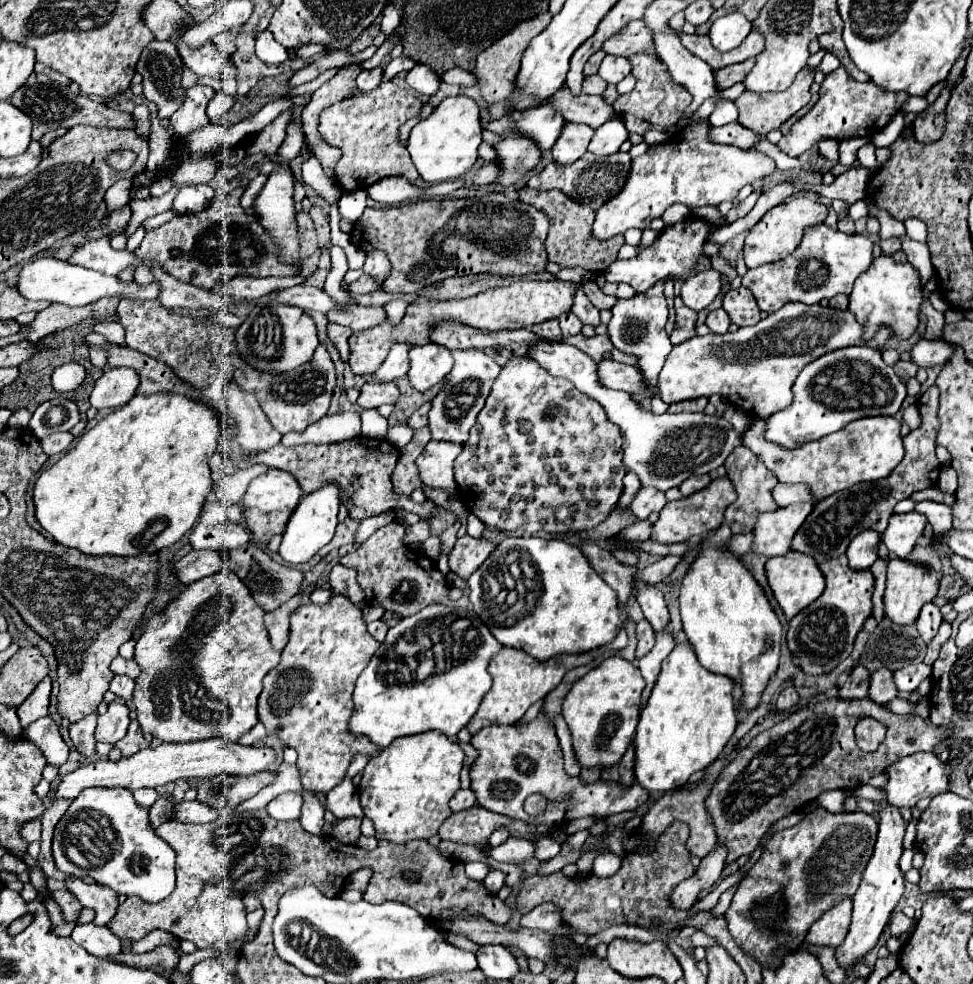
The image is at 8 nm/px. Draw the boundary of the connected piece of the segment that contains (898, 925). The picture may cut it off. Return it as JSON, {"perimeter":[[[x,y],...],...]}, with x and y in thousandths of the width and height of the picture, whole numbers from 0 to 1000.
{"perimeter":[[[919,928],[919,932],[915,934],[915,946],[917,946],[917,950],[927,950],[927,948],[933,948],[933,944],[935,944],[935,940],[937,940],[939,936],[937,934],[933,934],[929,928]]]}

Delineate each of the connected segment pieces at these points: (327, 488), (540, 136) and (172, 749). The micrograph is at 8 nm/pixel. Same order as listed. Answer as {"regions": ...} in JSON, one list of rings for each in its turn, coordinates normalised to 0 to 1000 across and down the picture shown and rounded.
{"regions":[[[[337,491],[331,497],[314,503],[308,513],[304,515],[304,519],[300,521],[294,540],[290,544],[290,552],[288,552],[288,566],[298,572],[298,574],[308,574],[319,570],[333,554],[337,554],[343,546],[343,538],[347,534],[345,523],[347,523],[347,515],[349,515],[349,507],[347,507],[347,493],[345,491]]],[[[559,105],[551,111],[543,111],[539,115],[528,115],[520,121],[516,119],[512,123],[496,126],[496,130],[508,135],[514,133],[518,135],[522,131],[536,133],[539,137],[545,137],[553,145],[555,153],[563,153],[571,145],[580,125],[582,121],[578,119],[578,115],[567,105]]],[[[212,751],[197,755],[166,755],[160,761],[152,759],[142,763],[136,769],[125,769],[123,773],[99,773],[90,775],[74,786],[70,786],[60,802],[55,804],[58,812],[78,812],[82,804],[90,800],[127,800],[127,802],[146,802],[146,800],[164,800],[183,792],[210,792],[226,786],[234,788],[261,788],[275,782],[284,773],[284,765],[277,759],[251,759],[247,755],[232,755],[230,751]]]]}

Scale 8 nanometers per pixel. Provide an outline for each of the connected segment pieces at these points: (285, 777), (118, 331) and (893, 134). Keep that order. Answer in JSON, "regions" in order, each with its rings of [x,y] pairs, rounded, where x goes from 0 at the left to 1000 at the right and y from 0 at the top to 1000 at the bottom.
{"regions":[[[[290,773],[290,775],[286,777],[282,796],[277,796],[275,800],[271,800],[261,812],[255,812],[253,816],[245,818],[243,826],[253,824],[253,822],[271,822],[273,816],[277,816],[282,810],[286,810],[286,808],[292,806],[292,804],[304,804],[304,806],[308,806],[308,804],[310,804],[310,796],[308,796],[306,779]]],[[[101,328],[97,334],[101,338],[105,338],[111,347],[115,347],[119,351],[129,351],[129,347],[127,347],[129,336],[127,336],[127,332],[123,328]]],[[[923,114],[910,129],[897,137],[896,145],[900,150],[912,150],[925,138],[929,129],[929,118],[929,115]]]]}

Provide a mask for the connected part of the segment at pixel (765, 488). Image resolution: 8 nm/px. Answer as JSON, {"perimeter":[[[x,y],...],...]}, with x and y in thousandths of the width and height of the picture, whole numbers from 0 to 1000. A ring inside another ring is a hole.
{"perimeter":[[[761,452],[752,458],[752,462],[746,466],[744,471],[746,475],[746,481],[748,481],[748,487],[752,489],[756,501],[758,501],[758,507],[756,511],[752,511],[748,517],[746,517],[746,532],[750,534],[752,542],[771,542],[775,538],[775,532],[779,527],[779,521],[785,521],[785,519],[795,519],[798,517],[798,511],[793,507],[793,501],[791,497],[800,491],[798,485],[785,475],[785,471],[779,468],[779,464],[767,454],[767,452]]]}

